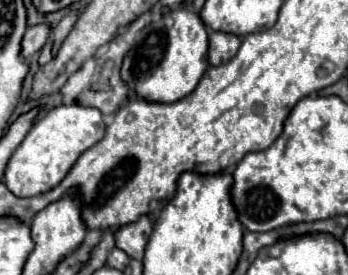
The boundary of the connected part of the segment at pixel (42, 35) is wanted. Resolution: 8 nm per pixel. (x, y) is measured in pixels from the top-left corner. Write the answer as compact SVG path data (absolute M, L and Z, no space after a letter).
M47 25L29 27L29 29L25 31L23 39L21 39L21 57L27 59L27 57L31 57L33 53L37 53L37 51L45 45L45 41L47 41L49 35L51 35L51 31L49 31Z

